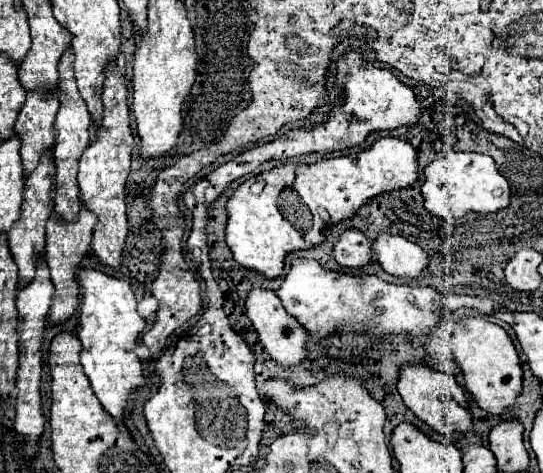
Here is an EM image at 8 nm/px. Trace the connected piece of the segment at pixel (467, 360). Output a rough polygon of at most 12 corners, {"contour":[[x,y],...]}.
{"contour":[[485,317],[455,323],[465,387],[495,417],[523,389],[519,353]]}

